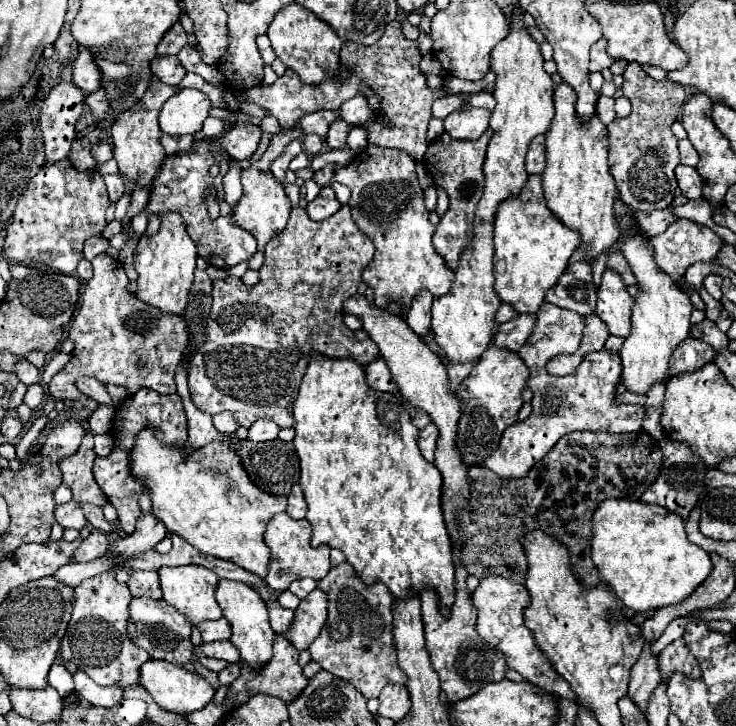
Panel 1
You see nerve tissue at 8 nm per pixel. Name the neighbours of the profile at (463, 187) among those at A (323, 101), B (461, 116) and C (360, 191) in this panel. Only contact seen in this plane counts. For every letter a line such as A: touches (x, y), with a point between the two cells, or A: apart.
A: touches (425, 151)
B: touches (465, 139)
C: touches (438, 252)

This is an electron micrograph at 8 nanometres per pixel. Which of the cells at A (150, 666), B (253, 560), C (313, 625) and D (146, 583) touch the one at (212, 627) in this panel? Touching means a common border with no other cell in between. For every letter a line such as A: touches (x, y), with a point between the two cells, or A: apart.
A: apart
B: apart
C: apart
D: apart

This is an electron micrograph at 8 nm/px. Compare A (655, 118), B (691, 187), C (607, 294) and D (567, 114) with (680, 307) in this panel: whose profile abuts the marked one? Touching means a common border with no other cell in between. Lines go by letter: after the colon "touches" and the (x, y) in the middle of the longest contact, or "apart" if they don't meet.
A: touches (626, 204)
B: apart
C: touches (630, 318)
D: touches (617, 218)

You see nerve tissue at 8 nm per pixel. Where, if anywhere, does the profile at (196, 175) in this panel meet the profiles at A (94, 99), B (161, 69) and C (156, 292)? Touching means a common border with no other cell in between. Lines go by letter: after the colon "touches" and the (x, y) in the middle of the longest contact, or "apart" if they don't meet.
A: apart
B: apart
C: touches (184, 226)

